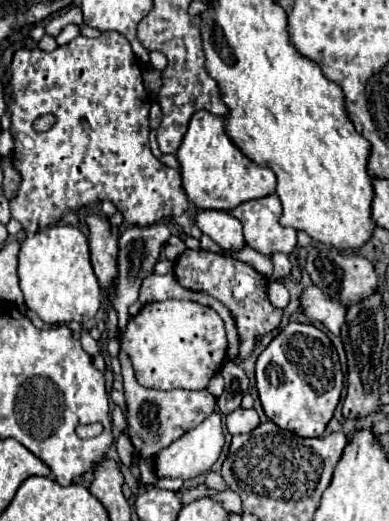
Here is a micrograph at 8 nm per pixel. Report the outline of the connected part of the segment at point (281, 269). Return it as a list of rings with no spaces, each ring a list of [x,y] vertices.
[[[273,254],[271,256],[271,262],[273,262],[273,276],[279,280],[281,276],[287,276],[289,270],[291,270],[291,262],[287,258],[287,254]]]

